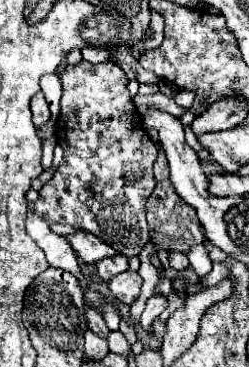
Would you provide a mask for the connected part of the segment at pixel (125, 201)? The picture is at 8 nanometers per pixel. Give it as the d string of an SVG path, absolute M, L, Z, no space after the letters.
M81 61L77 67L67 65L61 73L63 97L61 97L61 117L55 125L57 143L63 147L63 163L55 169L53 179L47 181L39 199L35 201L35 213L45 221L69 223L79 231L89 231L115 247L117 253L125 257L139 255L149 237L149 227L145 221L145 203L155 189L153 163L157 159L157 147L147 135L147 129L141 127L135 119L135 105L127 93L127 75L115 63L91 65Z

